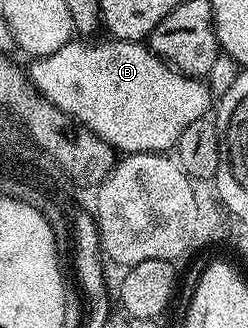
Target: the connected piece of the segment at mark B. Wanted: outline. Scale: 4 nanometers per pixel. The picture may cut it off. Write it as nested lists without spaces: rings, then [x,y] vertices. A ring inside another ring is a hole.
[[[73,40],[67,42],[62,48],[58,48],[58,52],[54,52],[50,56],[42,56],[35,59],[31,64],[32,67],[27,67],[26,73],[29,82],[35,86],[36,91],[47,100],[52,106],[57,106],[64,114],[68,115],[73,122],[85,126],[87,130],[96,134],[101,138],[107,146],[112,147],[113,150],[119,152],[121,155],[125,154],[159,154],[161,152],[168,152],[173,149],[178,140],[178,136],[182,136],[182,132],[189,124],[194,124],[194,120],[205,117],[209,113],[210,107],[213,105],[213,95],[208,93],[208,87],[199,78],[188,78],[185,74],[180,74],[178,71],[172,69],[168,63],[163,62],[156,54],[148,49],[147,45],[138,42],[122,42],[119,40],[107,40],[108,42],[96,42],[93,46],[87,46],[84,42]]]

